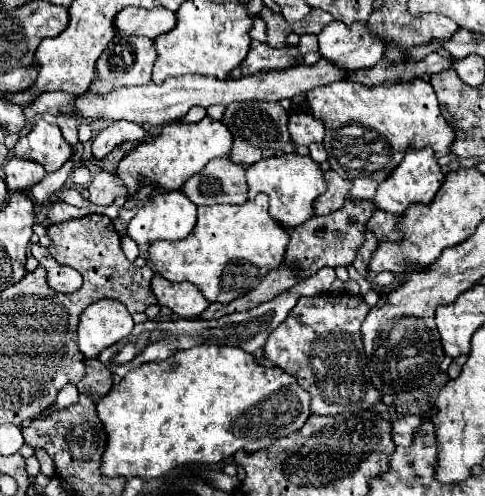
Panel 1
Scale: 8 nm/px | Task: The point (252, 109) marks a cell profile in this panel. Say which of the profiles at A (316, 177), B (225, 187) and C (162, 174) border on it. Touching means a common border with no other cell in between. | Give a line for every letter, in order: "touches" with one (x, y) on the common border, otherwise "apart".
A: touches (263, 158)
B: touches (236, 162)
C: touches (231, 135)

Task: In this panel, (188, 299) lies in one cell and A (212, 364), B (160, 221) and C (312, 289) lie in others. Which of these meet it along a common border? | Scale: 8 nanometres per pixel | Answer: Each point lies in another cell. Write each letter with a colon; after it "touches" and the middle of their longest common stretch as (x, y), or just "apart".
A: apart
B: apart
C: touches (186, 317)

